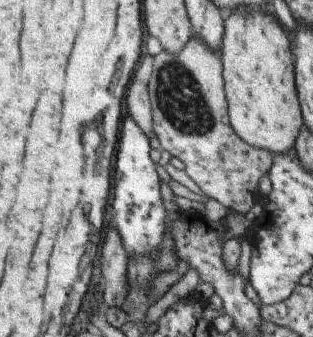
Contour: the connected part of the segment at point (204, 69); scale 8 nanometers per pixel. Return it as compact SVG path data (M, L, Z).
M192 30L190 39L184 44L184 47L179 52L172 53L162 49L154 56L153 70L148 81L147 89L149 91L153 115L153 133L156 134L156 137L158 138L158 141L161 145L160 149L168 151L168 153L174 157L178 157L178 159L180 159L180 161L186 165L185 172L189 175L190 179L192 179L196 185L199 185L200 189L206 195L208 195L208 197L216 199L216 201L222 203L226 209L232 209L238 214L241 213L244 215L250 211L252 206L255 204L254 197L258 195L258 181L260 181L260 177L262 177L262 175L269 173L269 169L272 167L274 158L273 153L270 150L259 148L258 146L252 147L252 145L244 143L244 141L242 141L242 139L240 139L240 137L234 133L233 127L231 126L229 120L223 78L223 63L221 60L220 51L215 52L212 48L209 48L208 44L198 34L194 34L194 31Z

